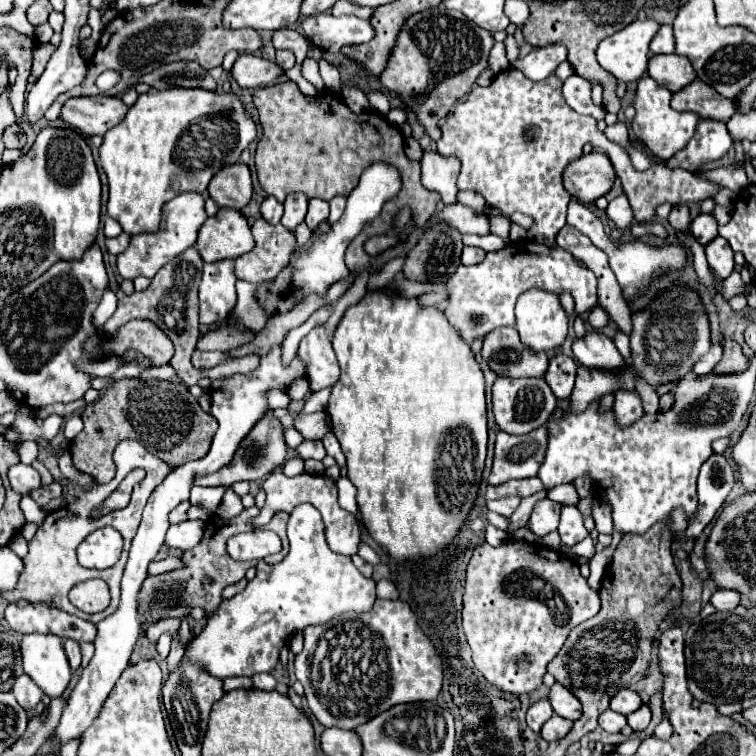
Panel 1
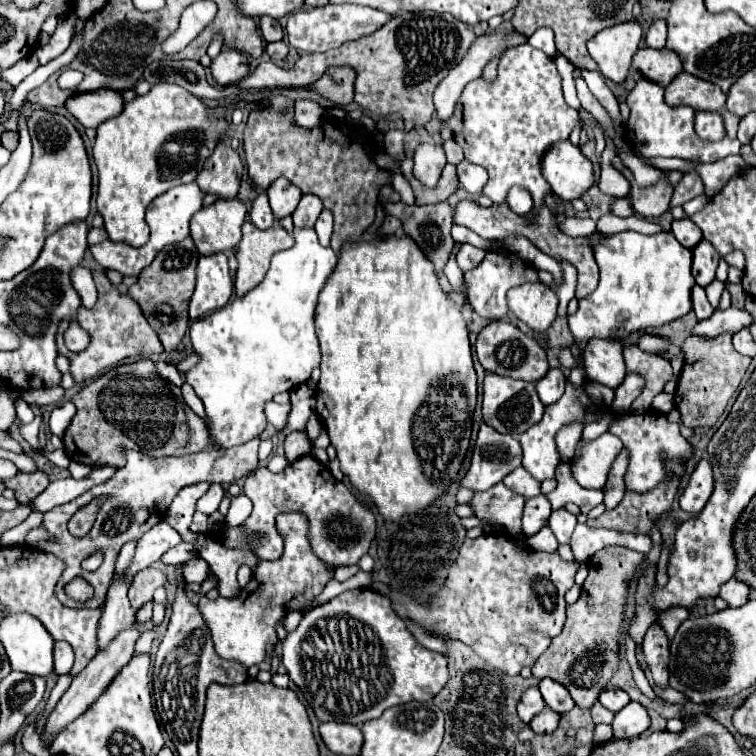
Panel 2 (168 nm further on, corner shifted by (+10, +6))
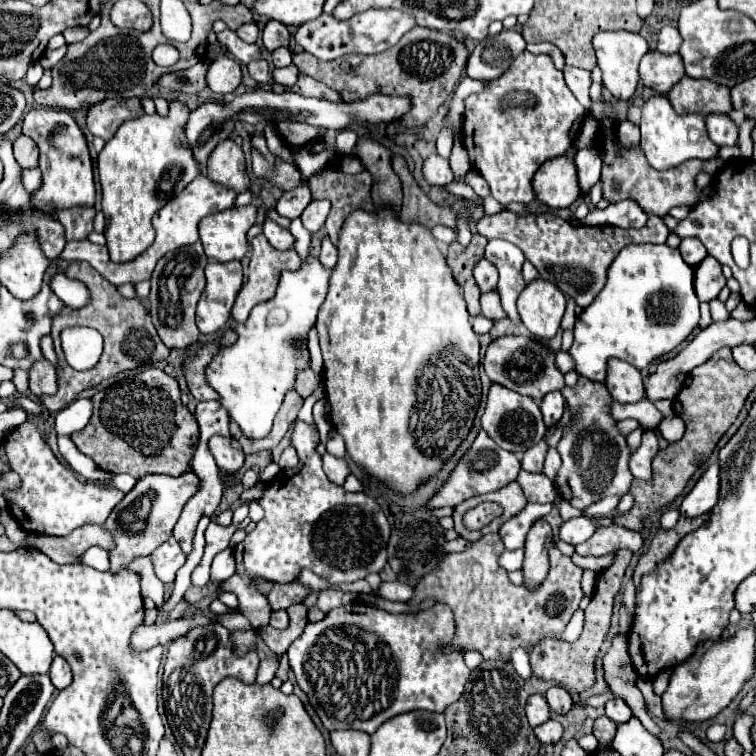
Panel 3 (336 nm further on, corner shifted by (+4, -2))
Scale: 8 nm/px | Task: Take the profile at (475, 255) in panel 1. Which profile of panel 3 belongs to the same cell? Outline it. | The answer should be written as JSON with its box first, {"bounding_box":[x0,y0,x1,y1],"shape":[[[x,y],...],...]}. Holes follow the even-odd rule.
{"bounding_box":[474,259,496,293],"shape":[[[486,259],[476,263],[476,267],[474,267],[474,279],[476,279],[476,283],[478,283],[482,293],[496,289],[496,269]]]}

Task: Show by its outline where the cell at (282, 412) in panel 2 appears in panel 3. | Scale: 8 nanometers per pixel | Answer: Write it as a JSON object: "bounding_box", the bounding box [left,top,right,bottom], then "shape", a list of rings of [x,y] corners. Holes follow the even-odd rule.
{"bounding_box":[192,421,390,629],"shape":[[[304,421],[294,423],[292,446],[296,449],[298,465],[286,470],[282,479],[266,485],[260,505],[266,515],[256,523],[256,529],[242,541],[236,551],[236,575],[220,583],[212,593],[192,603],[194,609],[208,609],[220,593],[234,593],[244,607],[244,615],[260,629],[268,625],[270,611],[264,593],[258,589],[256,579],[288,583],[300,575],[302,569],[310,569],[330,583],[350,583],[364,579],[370,573],[382,571],[386,565],[386,547],[390,537],[390,523],[380,505],[370,497],[370,533],[368,533],[368,495],[350,493],[330,483],[322,471],[322,457],[316,451],[320,435]]]}

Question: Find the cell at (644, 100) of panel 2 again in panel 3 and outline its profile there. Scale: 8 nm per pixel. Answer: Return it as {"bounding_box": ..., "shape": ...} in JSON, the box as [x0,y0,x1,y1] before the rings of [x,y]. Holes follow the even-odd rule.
{"bounding_box":[640,95,718,171],"shape":[[[654,95],[650,97],[644,107],[642,107],[642,119],[640,119],[640,129],[642,129],[642,141],[640,147],[644,149],[644,155],[648,163],[654,169],[666,171],[672,169],[688,159],[712,159],[718,153],[718,147],[710,141],[704,125],[704,115],[700,113],[688,113],[688,115],[678,115],[668,97],[664,95]]]}

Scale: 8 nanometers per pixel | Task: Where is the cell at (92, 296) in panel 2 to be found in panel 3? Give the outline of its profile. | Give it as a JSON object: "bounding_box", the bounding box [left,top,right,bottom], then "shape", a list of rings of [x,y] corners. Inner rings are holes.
{"bounding_box":[50,273,88,307],"shape":[[[56,273],[52,277],[50,287],[56,293],[56,297],[60,297],[60,301],[68,307],[84,307],[88,303],[88,289],[84,289],[84,285],[76,279],[68,279],[62,273]]]}

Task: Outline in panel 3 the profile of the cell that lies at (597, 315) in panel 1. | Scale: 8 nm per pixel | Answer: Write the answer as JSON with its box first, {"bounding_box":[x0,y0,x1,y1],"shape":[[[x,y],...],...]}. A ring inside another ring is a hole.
{"bounding_box":[568,243,700,381],"shape":[[[644,243],[626,245],[608,269],[606,287],[600,291],[594,303],[576,317],[574,343],[568,353],[576,363],[578,375],[588,377],[592,381],[604,381],[610,359],[628,361],[638,371],[642,371],[652,361],[668,355],[682,341],[686,341],[700,319],[700,301],[694,293],[692,277],[694,269],[682,261],[678,249],[672,249],[668,245],[644,245]]]}

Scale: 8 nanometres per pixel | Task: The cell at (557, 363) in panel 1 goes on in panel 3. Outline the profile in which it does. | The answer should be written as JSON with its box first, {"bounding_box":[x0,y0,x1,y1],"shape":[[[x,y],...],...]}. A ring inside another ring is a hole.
{"bounding_box":[540,393,564,427],"shape":[[[548,393],[542,403],[540,403],[540,411],[542,411],[542,417],[544,417],[544,423],[548,427],[556,425],[564,413],[564,397],[558,393]]]}

